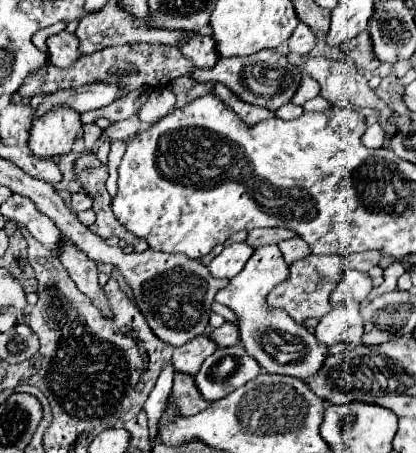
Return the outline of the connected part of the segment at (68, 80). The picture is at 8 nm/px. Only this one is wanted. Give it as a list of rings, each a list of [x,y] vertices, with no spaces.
[[[137,43],[137,45],[121,45],[121,47],[107,47],[101,51],[95,51],[91,55],[79,57],[77,65],[69,69],[57,69],[55,65],[47,63],[41,67],[41,71],[31,73],[29,81],[21,85],[17,95],[21,97],[35,97],[39,93],[55,93],[59,89],[67,87],[79,87],[85,83],[93,81],[103,81],[103,83],[121,83],[125,87],[125,93],[131,89],[139,89],[143,85],[147,87],[159,87],[159,85],[169,85],[175,77],[189,75],[193,73],[193,63],[173,45],[157,45],[157,43]]]

